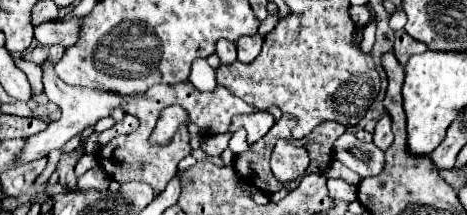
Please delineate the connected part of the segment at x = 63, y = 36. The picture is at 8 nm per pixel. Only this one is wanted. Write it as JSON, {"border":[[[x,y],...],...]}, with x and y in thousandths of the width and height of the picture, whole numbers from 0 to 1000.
{"border":[[[156,84],[148,102],[126,102],[126,112],[84,112],[75,121],[75,186],[84,205],[135,205],[139,223],[161,205],[169,167],[169,84]]]}

